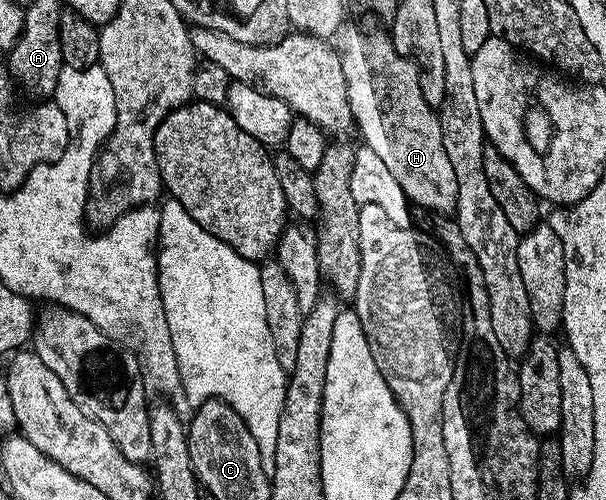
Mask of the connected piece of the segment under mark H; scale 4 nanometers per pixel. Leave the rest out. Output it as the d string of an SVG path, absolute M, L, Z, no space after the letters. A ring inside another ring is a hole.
M350 24L338 33L337 51L341 70L345 74L351 119L357 125L357 132L359 128L363 135L362 143L385 161L386 168L391 171L393 178L397 178L397 182L401 182L401 190L405 190L412 205L428 212L454 213L457 202L457 174L449 162L449 154L445 154L438 111L431 108L429 102L425 102L425 94L421 94L419 68L413 60L397 54L390 35L382 27L358 28L357 25Z

